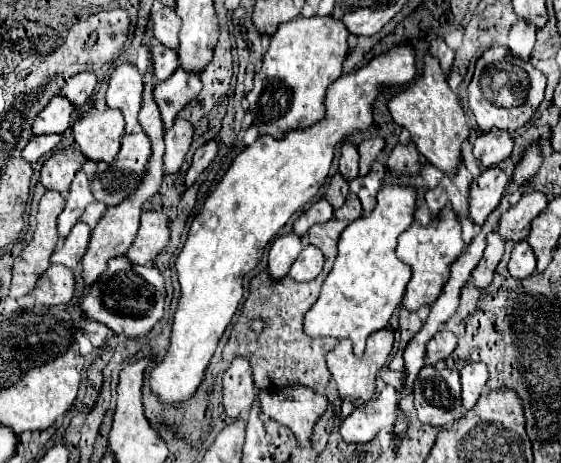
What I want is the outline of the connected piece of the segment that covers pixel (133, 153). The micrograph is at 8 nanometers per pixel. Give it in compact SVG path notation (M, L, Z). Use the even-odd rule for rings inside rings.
M144 131L126 133L118 155L110 161L98 161L94 179L90 183L92 195L108 207L120 203L142 179L142 171L150 159L150 139Z

